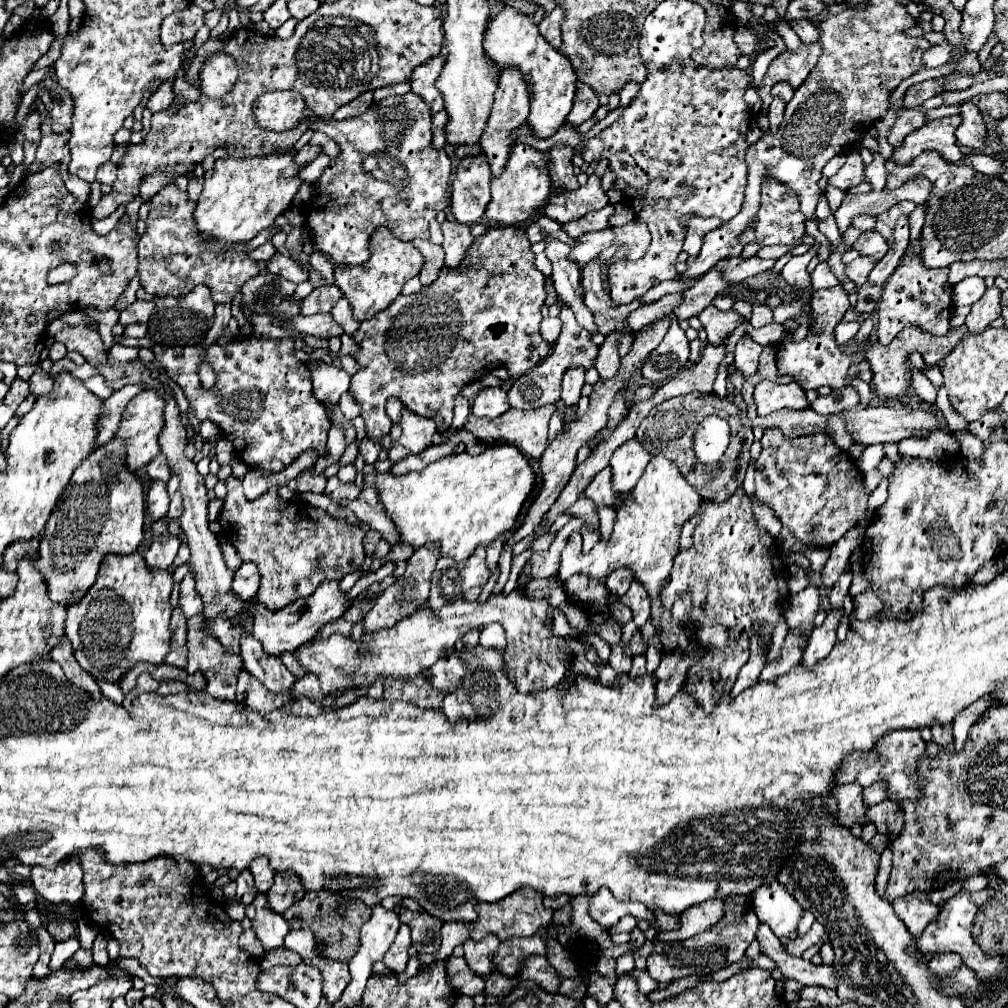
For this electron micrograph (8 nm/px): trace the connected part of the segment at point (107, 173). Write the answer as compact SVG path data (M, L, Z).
M106 162L104 166L100 166L98 168L98 174L96 174L96 180L100 184L112 184L116 180L116 164Z

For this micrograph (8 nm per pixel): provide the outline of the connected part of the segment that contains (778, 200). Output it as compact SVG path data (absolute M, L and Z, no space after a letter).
M766 180L762 184L762 200L760 200L758 216L752 220L750 228L740 236L740 242L742 244L758 242L760 246L794 244L798 238L804 236L804 222L806 222L806 216L798 208L796 192L792 192L792 188L788 188L776 180Z

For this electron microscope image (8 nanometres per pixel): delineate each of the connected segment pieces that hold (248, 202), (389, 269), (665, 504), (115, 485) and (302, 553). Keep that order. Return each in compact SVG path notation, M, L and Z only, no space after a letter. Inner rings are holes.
M274 150L264 156L228 156L224 160L216 160L214 168L204 174L204 190L194 210L200 232L204 236L232 244L248 242L260 230L272 228L274 218L290 206L294 194L304 184L298 176L304 166L298 166L294 158L296 154Z
M380 228L376 236L370 240L370 258L358 266L334 266L334 284L344 292L352 306L352 318L356 322L364 322L378 314L382 308L388 308L396 296L402 292L406 280L416 276L422 270L424 256L412 246L412 242L402 242L388 232L388 228Z
M656 456L648 462L646 472L638 480L636 488L632 490L632 500L622 506L616 514L616 524L610 540L600 540L588 554L580 552L581 534L574 532L562 552L562 564L558 576L566 582L572 574L586 574L590 578L606 580L616 568L626 566L632 570L634 578L644 586L652 602L652 624L656 626L654 638L662 638L660 618L662 618L662 602L658 596L658 588L662 586L664 578L670 574L672 560L678 554L678 540L684 522L696 514L700 508L700 494L680 476L680 470L666 460L664 456Z
M112 438L108 444L98 446L74 470L72 480L68 482L68 488L56 502L56 508L52 510L52 516L48 518L48 524L40 536L40 558L36 562L36 568L46 578L50 600L70 604L72 594L76 594L76 598L82 598L84 592L94 584L98 566L108 552L132 554L138 548L138 544L142 542L144 508L146 508L146 502L144 502L142 482L126 466L126 444L118 438Z
M228 478L224 508L220 512L220 526L224 538L238 550L238 556L246 562L254 562L260 570L260 600L266 608L278 610L292 604L298 598L310 596L324 580L340 580L348 572L360 570L364 562L362 538L364 530L346 520L332 518L326 510L308 506L304 502L284 502L278 498L276 490L266 492L256 500L248 500L242 492L242 480ZM288 508L302 510L300 520L284 516ZM306 516L306 522L304 518ZM306 524L310 524L306 528Z

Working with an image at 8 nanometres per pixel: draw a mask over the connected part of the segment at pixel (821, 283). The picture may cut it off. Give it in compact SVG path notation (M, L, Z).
M828 260L820 262L810 276L812 276L812 290L822 290L822 288L830 288L830 286L838 284L836 276L832 274L832 270L828 266Z

